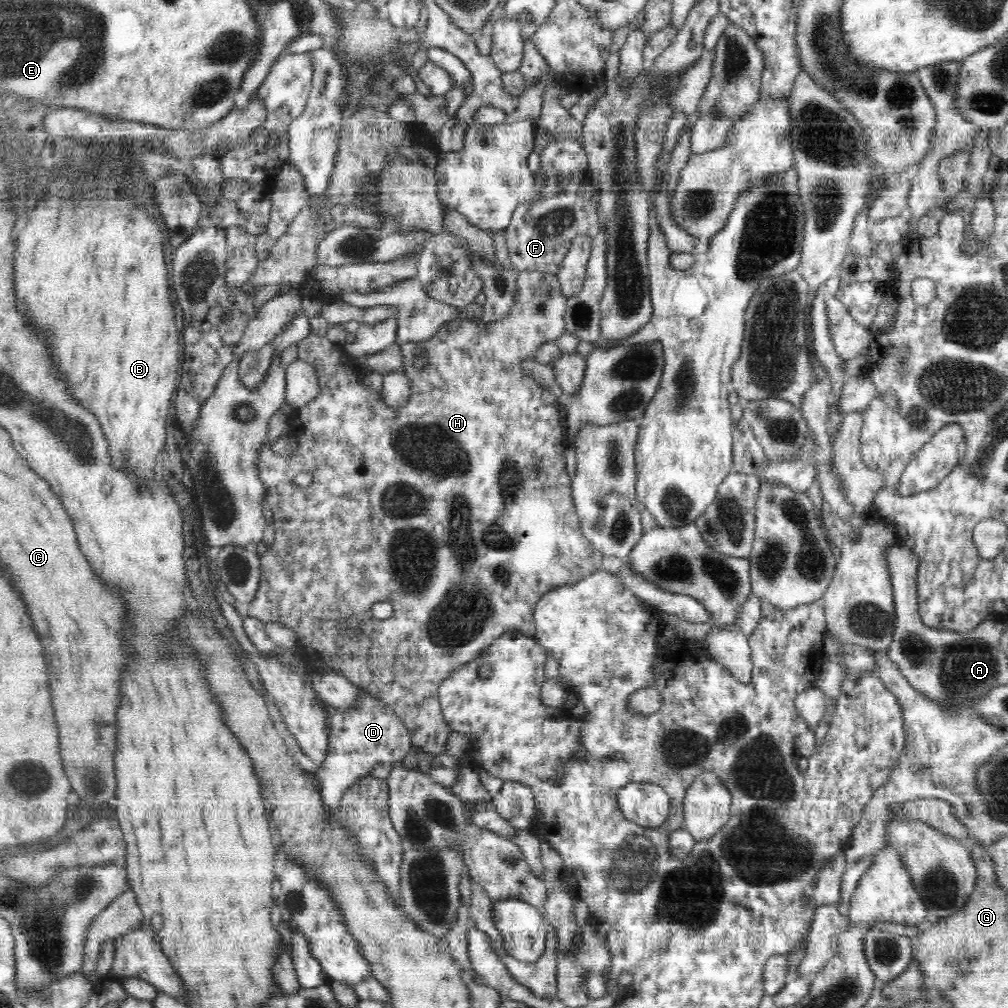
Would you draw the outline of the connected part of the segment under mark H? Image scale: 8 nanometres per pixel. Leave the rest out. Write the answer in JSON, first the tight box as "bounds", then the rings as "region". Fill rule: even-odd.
{"bounds":[243,271,604,756],"region":[[[525,271],[519,272],[518,294],[514,297],[516,297],[516,302],[514,302],[514,306],[512,306],[510,314],[508,314],[504,320],[483,323],[482,321],[472,322],[470,320],[462,320],[458,318],[445,322],[436,331],[436,334],[428,340],[398,343],[401,348],[401,352],[412,352],[412,372],[414,372],[414,376],[422,376],[422,378],[414,378],[414,387],[412,390],[410,389],[410,381],[408,381],[406,373],[404,373],[404,368],[398,368],[383,375],[383,387],[380,393],[370,391],[364,383],[362,384],[362,382],[358,380],[358,376],[356,375],[354,368],[355,362],[348,359],[348,356],[343,351],[341,344],[334,343],[326,337],[320,337],[310,333],[308,337],[298,343],[297,358],[303,360],[304,362],[310,363],[316,369],[321,386],[321,394],[317,398],[314,398],[314,400],[310,400],[308,404],[298,407],[289,419],[291,425],[290,435],[294,436],[294,439],[298,444],[298,451],[295,454],[284,457],[276,454],[271,449],[269,444],[259,448],[259,458],[257,460],[257,465],[259,466],[259,479],[263,481],[266,487],[265,501],[268,502],[273,512],[275,536],[274,540],[272,540],[271,549],[264,552],[261,556],[262,574],[260,584],[254,598],[243,608],[244,616],[255,617],[265,623],[277,623],[278,625],[292,630],[292,632],[299,636],[299,650],[302,653],[302,659],[309,666],[312,666],[315,670],[319,670],[319,672],[332,671],[344,675],[349,682],[352,682],[352,684],[358,686],[361,690],[364,690],[364,692],[375,696],[386,706],[392,708],[394,714],[396,714],[396,716],[406,725],[412,744],[416,747],[422,748],[424,753],[428,753],[432,756],[442,755],[447,752],[446,742],[448,742],[448,736],[450,736],[450,733],[452,732],[450,725],[448,725],[448,722],[446,722],[446,719],[444,719],[444,715],[441,712],[439,689],[442,682],[447,680],[449,676],[452,676],[452,673],[456,672],[456,670],[464,664],[471,662],[472,659],[483,656],[495,640],[500,639],[500,636],[503,636],[506,632],[518,631],[530,639],[535,638],[537,634],[537,627],[533,615],[536,605],[538,604],[538,600],[540,600],[546,592],[556,589],[556,586],[562,586],[562,584],[576,584],[576,582],[580,582],[584,576],[590,576],[592,572],[598,572],[598,570],[602,569],[601,562],[602,558],[604,558],[604,555],[601,552],[598,552],[590,544],[590,541],[587,538],[584,538],[584,535],[582,534],[582,527],[580,526],[578,515],[576,514],[571,493],[571,480],[568,478],[567,472],[565,471],[565,452],[568,449],[568,446],[567,439],[564,436],[564,427],[562,425],[560,413],[558,413],[557,398],[552,394],[552,391],[549,388],[542,388],[531,376],[528,376],[527,372],[524,372],[522,367],[523,360],[535,358],[535,350],[541,344],[555,342],[561,335],[566,333],[564,314],[566,312],[567,296],[564,296],[564,293],[562,293],[559,281],[555,275],[538,271]],[[418,356],[423,356],[423,360],[425,360],[425,365],[420,368],[414,365],[414,360],[416,360]],[[298,474],[310,474],[310,476],[312,476],[312,481],[308,484],[308,486],[299,487],[298,484],[294,482]],[[376,602],[390,602],[393,606],[392,617],[387,620],[377,620],[374,618],[372,614],[372,606],[374,606]],[[351,617],[356,617],[358,621],[362,622],[362,628],[360,628],[360,632],[358,632],[354,638],[346,640],[342,637],[341,630],[337,628],[337,622],[339,622],[339,619],[342,619],[342,621],[348,621]]]}

